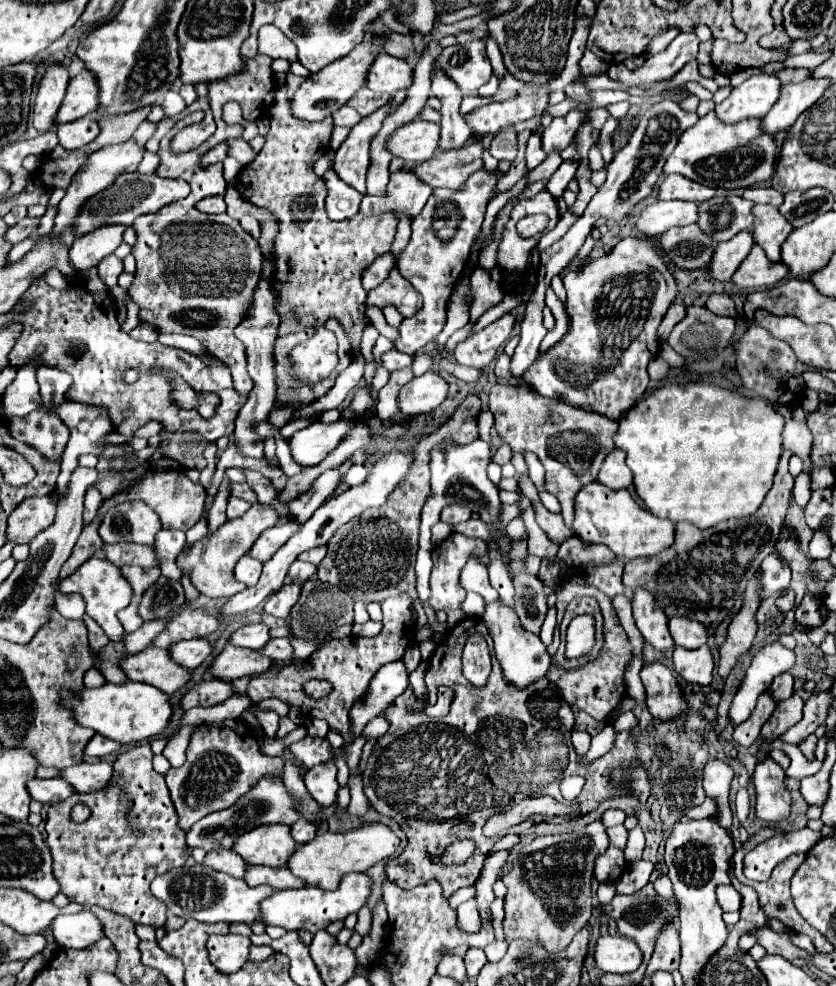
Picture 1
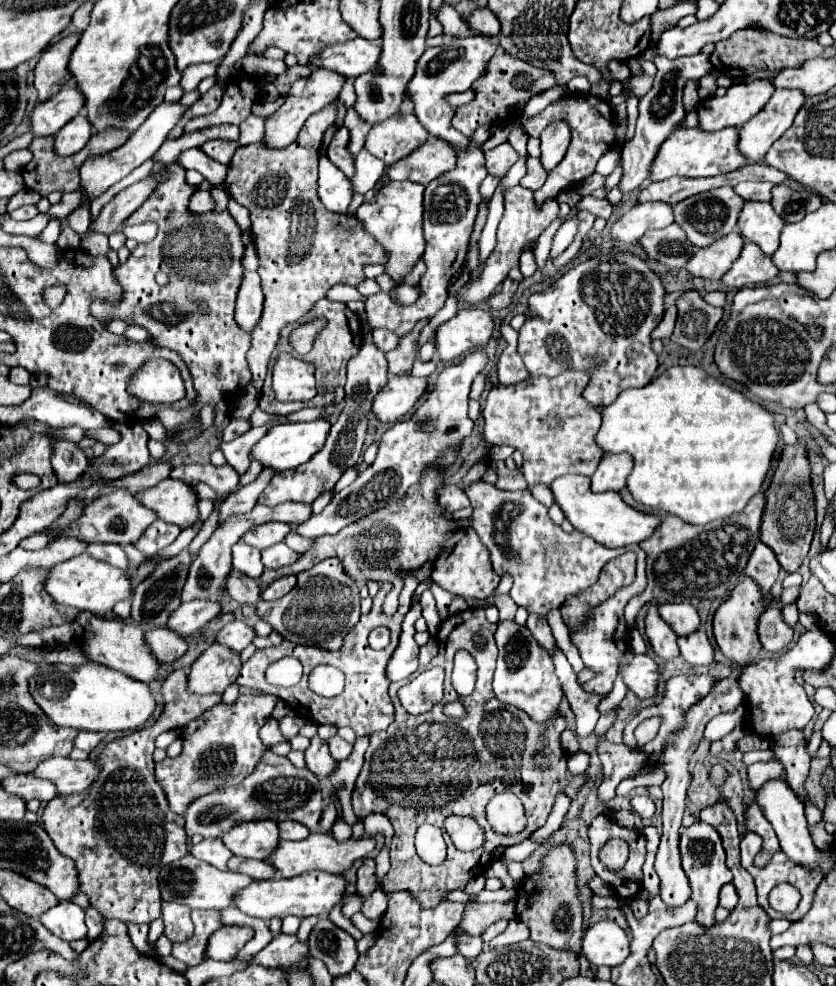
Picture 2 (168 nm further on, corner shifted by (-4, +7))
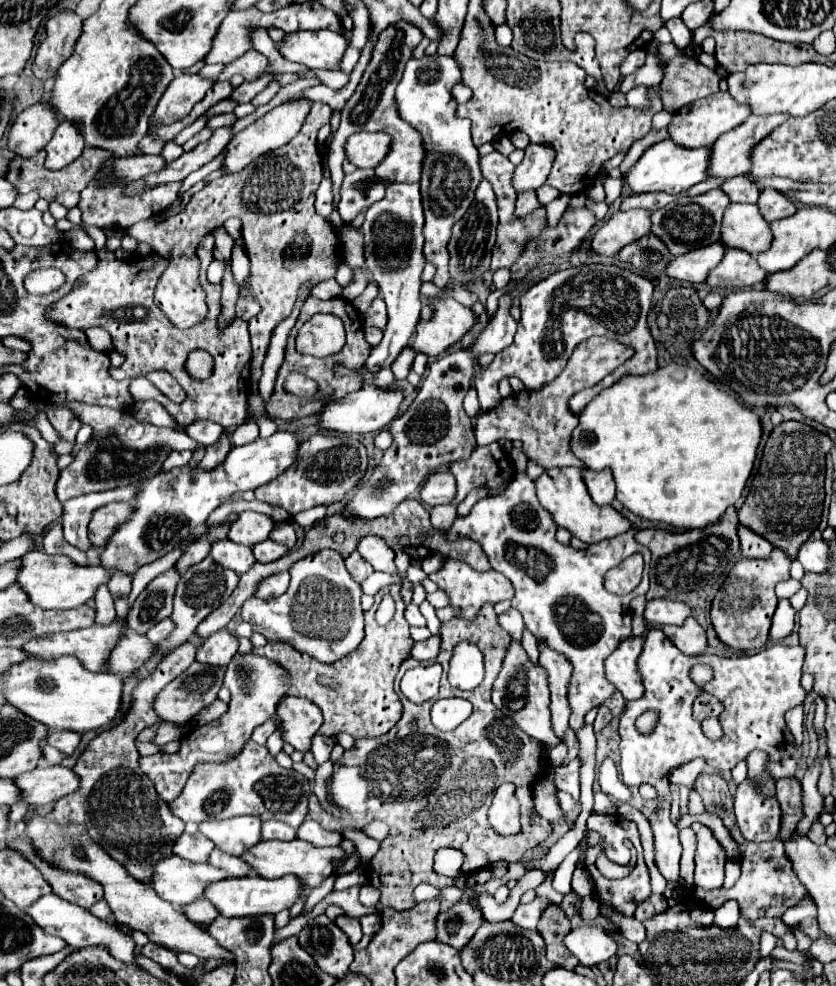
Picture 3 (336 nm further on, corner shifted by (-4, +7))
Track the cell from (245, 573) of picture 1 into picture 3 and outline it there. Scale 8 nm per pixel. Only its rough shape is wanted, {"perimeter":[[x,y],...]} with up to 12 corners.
{"perimeter":[[215,541],[209,555],[237,575],[251,569],[251,547]]}

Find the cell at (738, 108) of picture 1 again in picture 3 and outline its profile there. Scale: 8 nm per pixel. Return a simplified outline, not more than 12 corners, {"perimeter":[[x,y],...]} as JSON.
{"perimeter":[[719,91],[675,111],[669,139],[711,147],[749,115]]}

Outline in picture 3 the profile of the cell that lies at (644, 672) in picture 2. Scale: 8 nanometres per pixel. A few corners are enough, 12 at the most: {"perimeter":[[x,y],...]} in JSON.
{"perimeter":[[629,637],[605,661],[605,677],[625,699],[643,695],[637,657]]}

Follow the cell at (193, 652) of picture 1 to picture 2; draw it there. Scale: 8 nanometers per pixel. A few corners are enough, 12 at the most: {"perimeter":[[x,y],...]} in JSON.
{"perimeter":[[171,629],[145,633],[153,655],[173,663],[187,653],[187,639]]}

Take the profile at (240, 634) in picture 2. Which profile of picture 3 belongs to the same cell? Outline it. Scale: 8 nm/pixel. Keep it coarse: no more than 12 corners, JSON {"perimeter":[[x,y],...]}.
{"perimeter":[[221,629],[197,649],[197,661],[225,667],[237,639]]}

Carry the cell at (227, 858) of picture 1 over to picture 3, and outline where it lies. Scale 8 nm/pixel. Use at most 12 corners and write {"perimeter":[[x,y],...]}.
{"perimeter":[[183,833],[175,841],[173,855],[193,863],[207,863],[215,849],[201,833]]}

